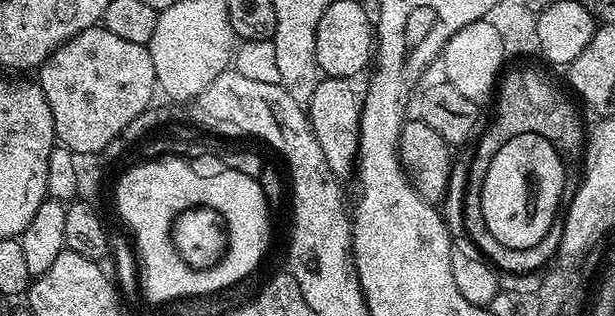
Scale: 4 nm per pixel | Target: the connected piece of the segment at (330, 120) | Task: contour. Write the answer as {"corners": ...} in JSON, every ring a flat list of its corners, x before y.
{"corners":[[338,76,323,78,319,86,315,86,315,94,311,94,307,102,309,124,323,150,323,158,327,158,327,166,331,166,334,176,338,178,354,175,357,142,361,137,362,101,359,99,359,92,351,85,349,80,341,80]]}

